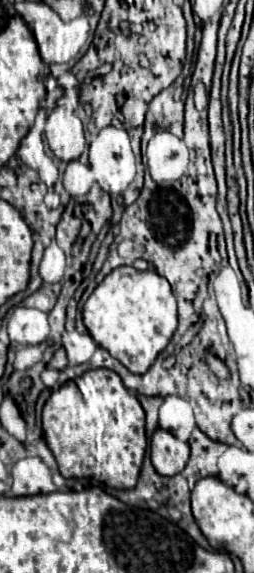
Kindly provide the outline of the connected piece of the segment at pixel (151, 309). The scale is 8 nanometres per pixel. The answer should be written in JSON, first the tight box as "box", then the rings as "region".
{"box":[83,266,177,374],"region":[[[119,266],[93,290],[83,306],[83,320],[93,340],[129,372],[145,374],[177,330],[177,302],[169,282],[155,270]]]}

